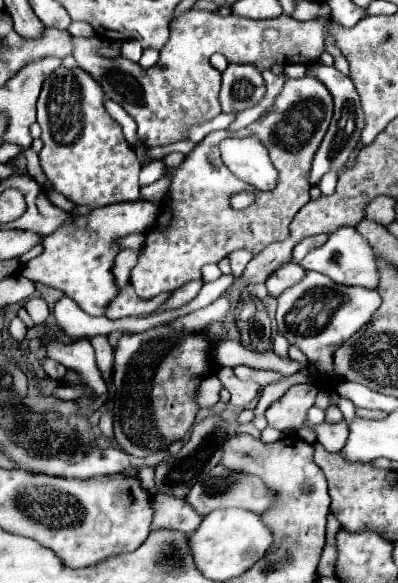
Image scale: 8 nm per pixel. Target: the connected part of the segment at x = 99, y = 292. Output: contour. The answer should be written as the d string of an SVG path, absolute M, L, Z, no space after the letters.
M148 201L106 205L92 209L88 215L68 213L66 223L62 223L62 227L42 239L44 253L28 261L22 269L22 275L30 281L38 281L62 291L88 315L104 315L106 307L116 299L120 291L112 273L114 259L120 253L118 239L130 233L150 231L150 227L154 227L156 223L158 213L160 205Z

